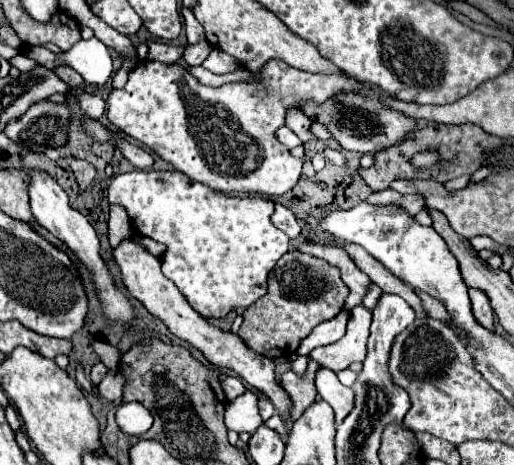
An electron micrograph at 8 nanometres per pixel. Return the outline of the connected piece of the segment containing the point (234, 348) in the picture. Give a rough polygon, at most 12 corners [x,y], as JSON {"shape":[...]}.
{"shape":[[138,241],[114,249],[126,289],[214,367],[264,393],[290,425],[274,359],[208,323]]}

